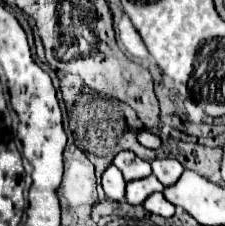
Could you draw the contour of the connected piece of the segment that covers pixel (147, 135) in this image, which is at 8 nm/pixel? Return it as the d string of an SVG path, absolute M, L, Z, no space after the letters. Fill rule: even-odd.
M144 130L144 132L138 134L138 142L140 142L142 146L146 146L146 148L160 148L160 144L162 144L160 136L156 136L156 134L148 132L148 130Z

